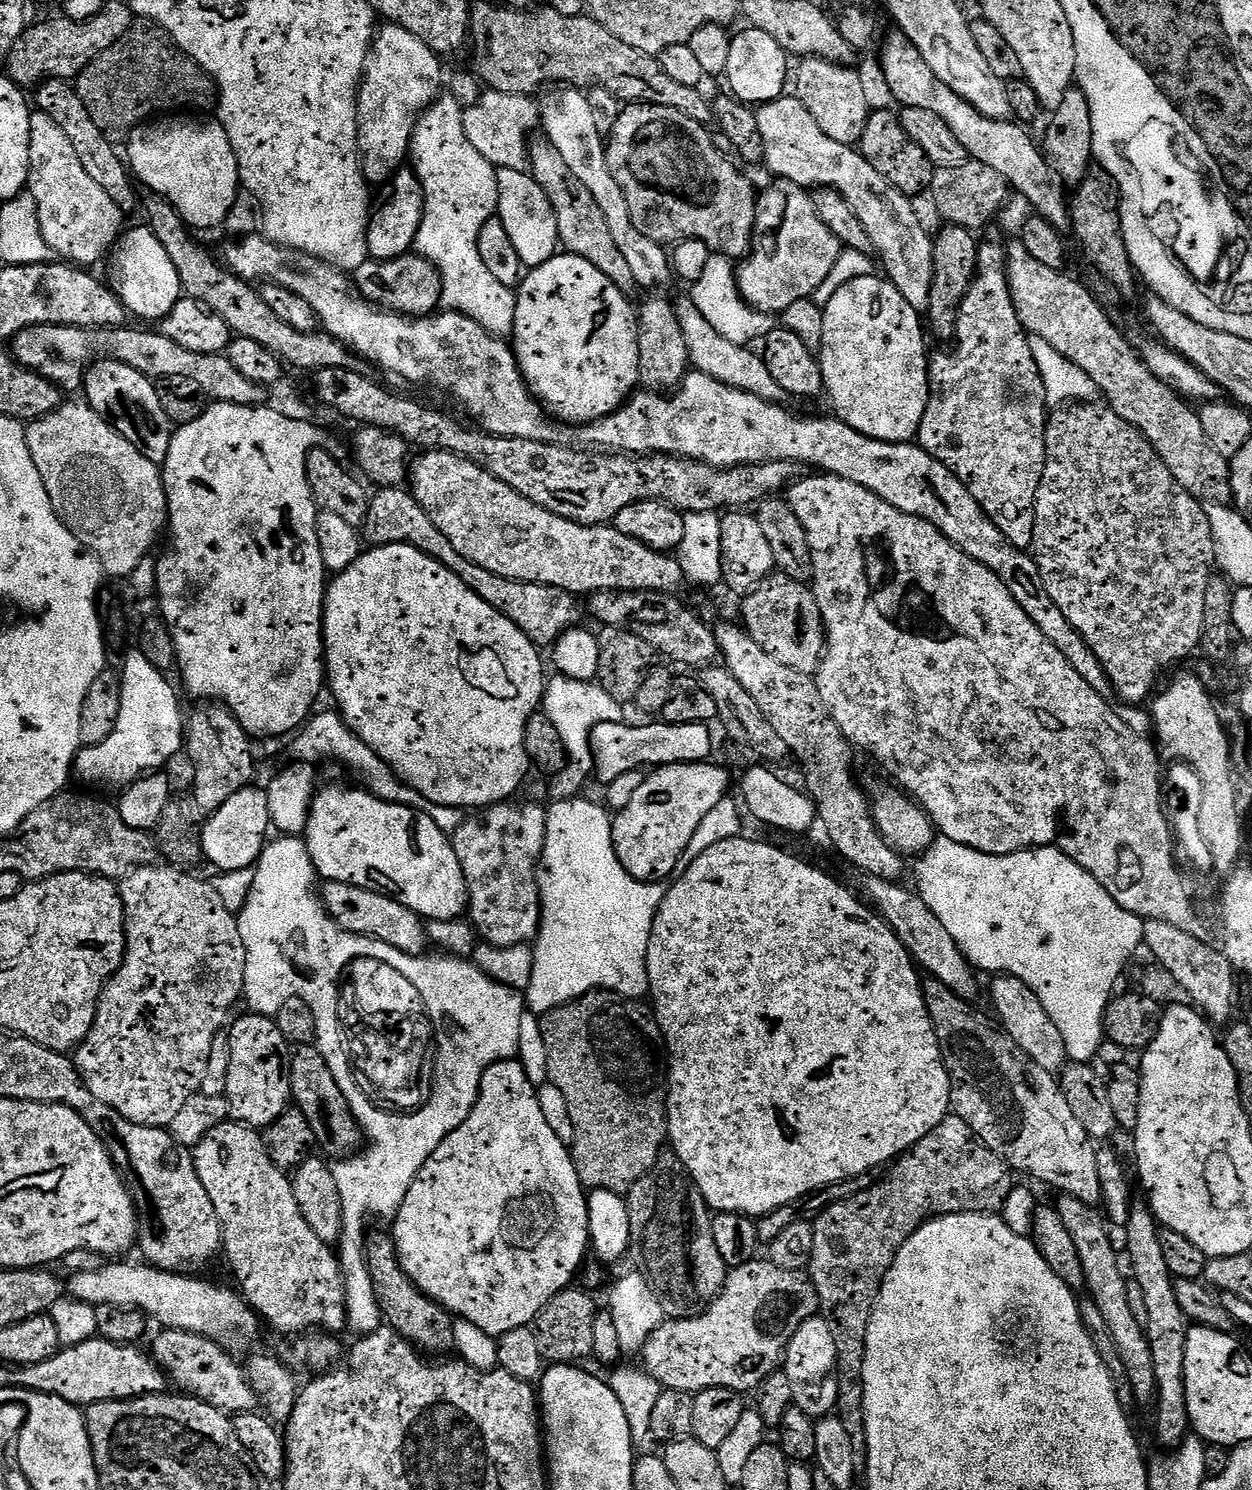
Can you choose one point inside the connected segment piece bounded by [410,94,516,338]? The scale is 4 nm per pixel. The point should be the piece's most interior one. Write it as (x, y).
(460, 187)

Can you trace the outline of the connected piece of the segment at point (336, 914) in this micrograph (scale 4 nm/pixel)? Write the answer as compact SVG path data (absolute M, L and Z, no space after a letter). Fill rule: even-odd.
M328 882L322 888L324 911L332 921L350 936L369 936L371 940L381 940L394 950L402 950L405 956L425 955L429 947L428 930L425 921L414 910L402 906L395 896L384 896L369 888L359 888L357 884Z

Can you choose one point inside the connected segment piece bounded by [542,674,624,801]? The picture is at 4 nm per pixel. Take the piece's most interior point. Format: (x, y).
(576, 707)

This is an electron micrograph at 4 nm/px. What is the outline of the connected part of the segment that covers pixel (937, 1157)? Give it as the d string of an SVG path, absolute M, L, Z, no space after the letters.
M955 1114L944 1117L926 1138L919 1140L910 1151L899 1157L887 1169L888 1177L877 1179L870 1190L862 1190L862 1194L854 1194L834 1206L830 1206L815 1217L814 1254L806 1269L814 1290L820 1299L819 1315L830 1326L830 1334L834 1334L834 1346L838 1346L836 1359L836 1381L838 1382L838 1402L836 1412L842 1426L850 1434L854 1442L854 1458L857 1465L864 1466L868 1462L868 1443L866 1442L866 1418L864 1417L864 1359L866 1358L866 1330L870 1326L870 1314L874 1310L874 1302L880 1293L882 1282L898 1254L902 1245L929 1220L950 1214L966 1214L967 1212L986 1212L996 1214L1004 1207L1014 1187L1014 1173L1001 1156L994 1154L980 1141Z

